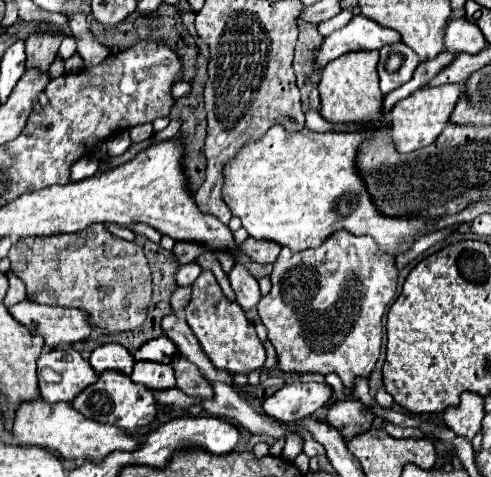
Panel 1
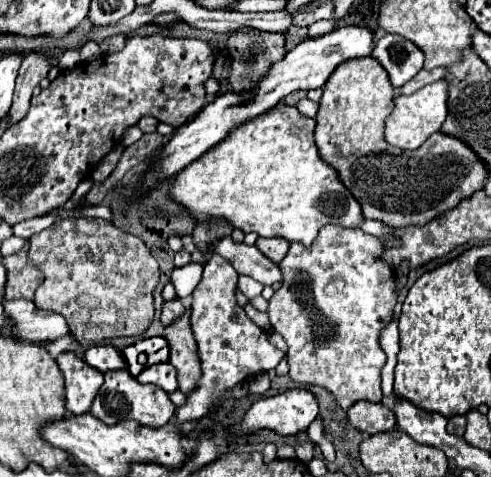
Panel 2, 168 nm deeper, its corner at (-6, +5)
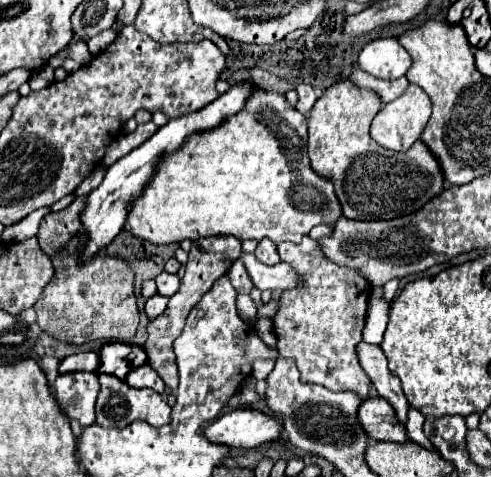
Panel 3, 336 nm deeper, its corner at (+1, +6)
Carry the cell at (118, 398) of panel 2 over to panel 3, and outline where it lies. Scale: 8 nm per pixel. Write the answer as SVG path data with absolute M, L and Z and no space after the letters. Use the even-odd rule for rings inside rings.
M100 374L100 396L96 402L96 424L104 428L126 428L134 420L144 420L152 426L164 426L170 422L170 406L162 400L160 394L154 390L142 388L130 388L124 380L118 380L116 376Z

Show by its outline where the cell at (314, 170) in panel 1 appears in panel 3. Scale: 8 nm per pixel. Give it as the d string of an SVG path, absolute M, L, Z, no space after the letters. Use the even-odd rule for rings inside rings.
M254 90L244 108L238 112L238 114L232 114L228 118L224 118L224 122L220 122L220 126L212 128L212 130L206 130L206 132L198 132L198 134L190 134L184 144L174 150L172 154L166 154L164 158L160 158L160 164L156 166L154 170L154 176L152 180L148 180L148 184L144 186L142 194L132 202L130 210L128 210L128 218L126 218L126 224L124 228L140 238L140 240L146 240L146 242L152 242L152 244L178 244L182 240L196 240L196 238L206 238L206 236L222 236L222 234L230 234L230 236L236 236L238 240L262 240L262 238L270 238L274 244L280 244L280 242L292 242L292 244L298 244L302 240L304 234L310 232L310 228L314 228L316 224L332 224L336 222L336 218L342 216L342 210L340 210L340 202L334 194L334 186L332 182L328 182L326 178L320 178L308 164L308 154L306 140L308 137L307 132L307 118L304 118L298 110L294 110L294 106L288 104L286 96L284 94L278 94L278 92L270 92L270 90ZM294 180L300 180L302 184L292 184Z

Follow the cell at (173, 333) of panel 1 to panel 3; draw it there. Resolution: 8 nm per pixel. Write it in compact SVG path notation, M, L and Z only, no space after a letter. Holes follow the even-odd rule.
M154 294L152 298L146 300L144 310L146 310L148 318L152 320L152 318L156 318L156 316L166 308L166 304L168 304L168 298L164 298L164 296L160 296L160 294Z

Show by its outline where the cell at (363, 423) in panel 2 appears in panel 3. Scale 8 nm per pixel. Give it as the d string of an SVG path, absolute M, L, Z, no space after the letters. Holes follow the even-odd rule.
M366 398L358 410L360 424L370 438L382 442L408 442L404 424L400 424L394 408L384 398Z

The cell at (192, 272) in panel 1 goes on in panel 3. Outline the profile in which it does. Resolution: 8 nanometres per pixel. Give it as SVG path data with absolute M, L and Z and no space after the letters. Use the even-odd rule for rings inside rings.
M162 272L158 278L156 278L156 288L158 288L158 294L162 296L174 296L176 290L180 286L180 278L176 274L168 274L168 272Z

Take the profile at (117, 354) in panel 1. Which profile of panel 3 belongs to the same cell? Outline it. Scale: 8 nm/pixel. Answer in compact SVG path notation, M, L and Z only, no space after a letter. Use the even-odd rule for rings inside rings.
M80 352L66 356L60 366L58 374L68 374L68 372L96 372L98 368L98 354L96 352Z

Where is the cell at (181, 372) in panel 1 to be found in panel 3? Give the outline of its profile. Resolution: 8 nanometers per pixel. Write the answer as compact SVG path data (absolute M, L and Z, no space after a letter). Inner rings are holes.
M212 236L212 238L200 238L192 242L192 250L188 254L188 264L186 264L186 274L182 278L182 284L178 292L170 298L168 308L154 320L148 322L148 340L144 344L144 352L148 356L148 364L158 372L158 376L164 380L164 384L170 390L176 390L178 386L178 366L176 366L176 356L172 350L172 342L176 336L180 336L180 330L184 328L186 316L190 314L192 306L196 306L202 298L204 292L210 290L210 286L230 270L230 266L242 256L242 242L232 236Z

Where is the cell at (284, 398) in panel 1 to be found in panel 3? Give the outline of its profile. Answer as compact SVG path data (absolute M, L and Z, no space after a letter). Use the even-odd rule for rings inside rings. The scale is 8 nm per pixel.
M240 408L216 418L204 430L204 438L232 448L256 448L264 442L276 440L280 432L280 420L258 410Z

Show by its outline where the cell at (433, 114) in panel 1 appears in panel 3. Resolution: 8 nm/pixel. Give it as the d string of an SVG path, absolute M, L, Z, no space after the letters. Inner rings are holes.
M410 84L402 96L398 96L394 102L384 104L380 108L376 118L372 120L370 136L372 136L372 140L376 140L380 146L384 146L388 150L404 152L420 138L420 130L424 130L430 114L432 114L432 104L430 104L428 94L420 86Z

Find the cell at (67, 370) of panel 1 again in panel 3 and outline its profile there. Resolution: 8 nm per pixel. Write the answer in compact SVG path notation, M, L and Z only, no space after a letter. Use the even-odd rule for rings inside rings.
M62 374L54 382L56 400L62 412L78 420L82 426L94 424L94 404L98 396L98 376L92 374Z

